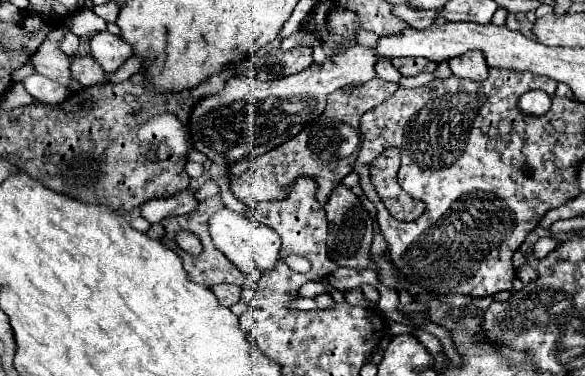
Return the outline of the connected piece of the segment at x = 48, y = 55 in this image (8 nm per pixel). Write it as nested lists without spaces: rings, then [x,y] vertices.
[[[53,29],[47,39],[41,43],[41,47],[33,53],[31,63],[35,65],[37,73],[69,87],[73,83],[73,73],[71,73],[71,57],[65,55],[59,49],[59,41],[65,35],[65,29]]]

